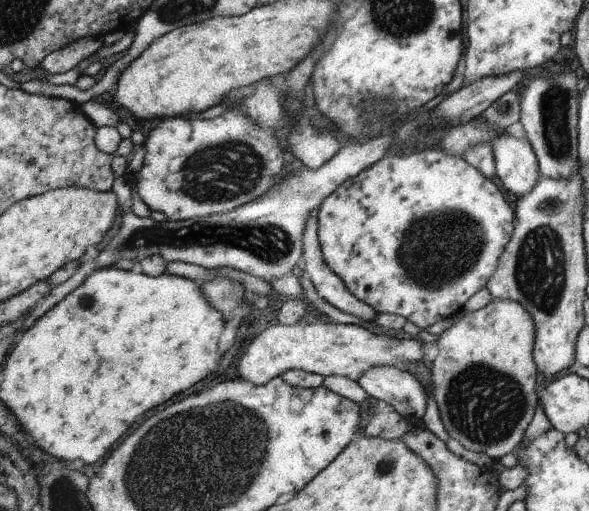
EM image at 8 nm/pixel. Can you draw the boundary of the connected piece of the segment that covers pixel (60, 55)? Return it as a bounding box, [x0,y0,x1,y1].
[43,37,102,73]

